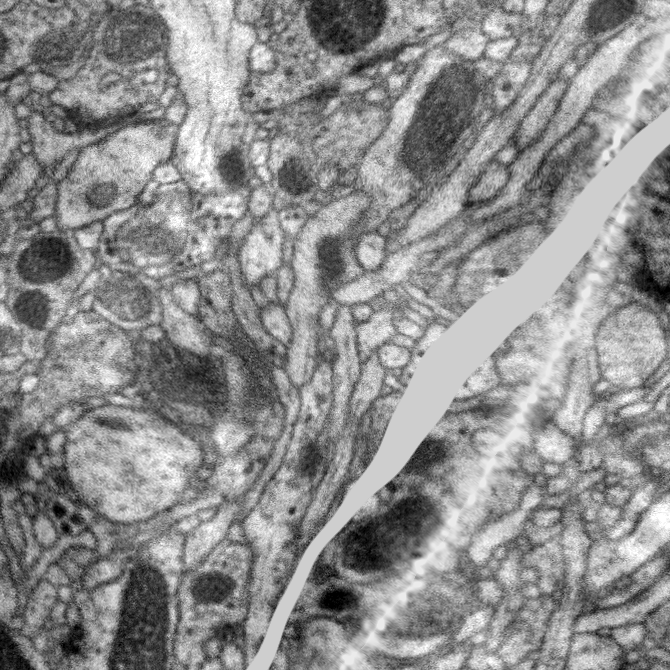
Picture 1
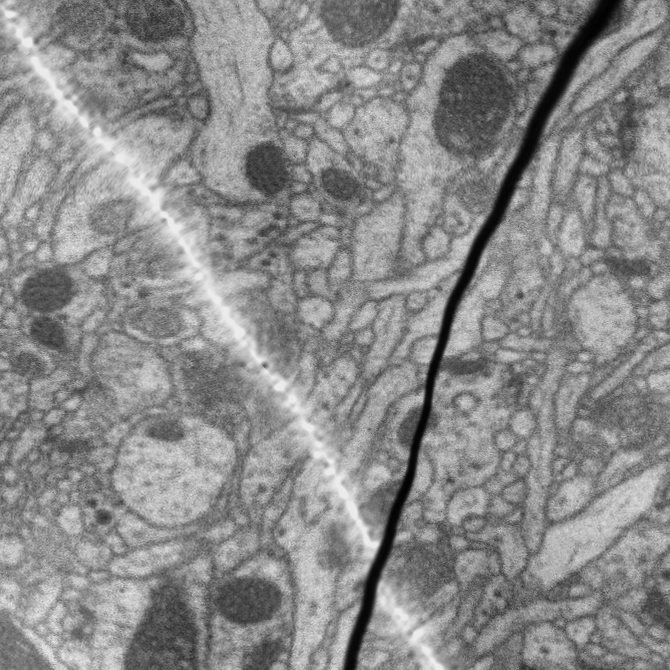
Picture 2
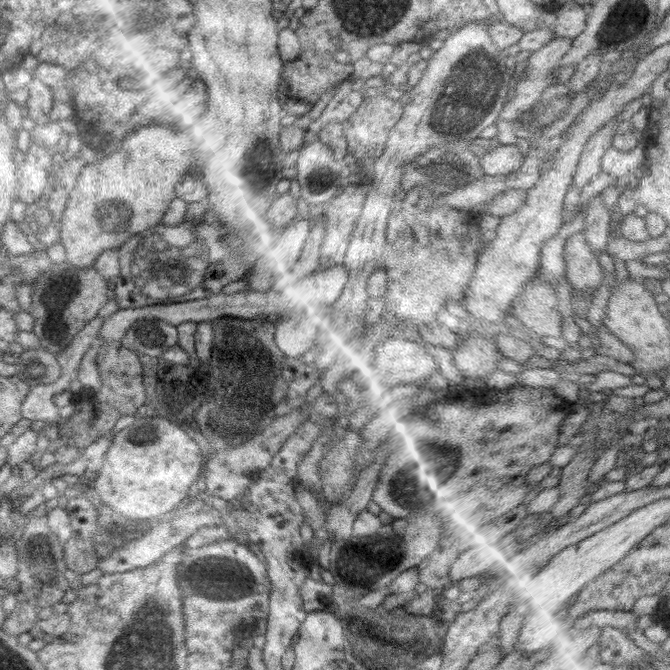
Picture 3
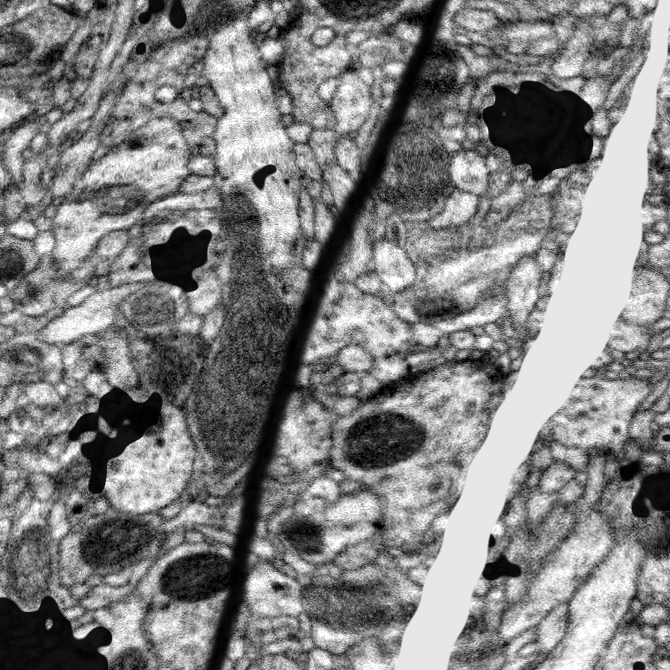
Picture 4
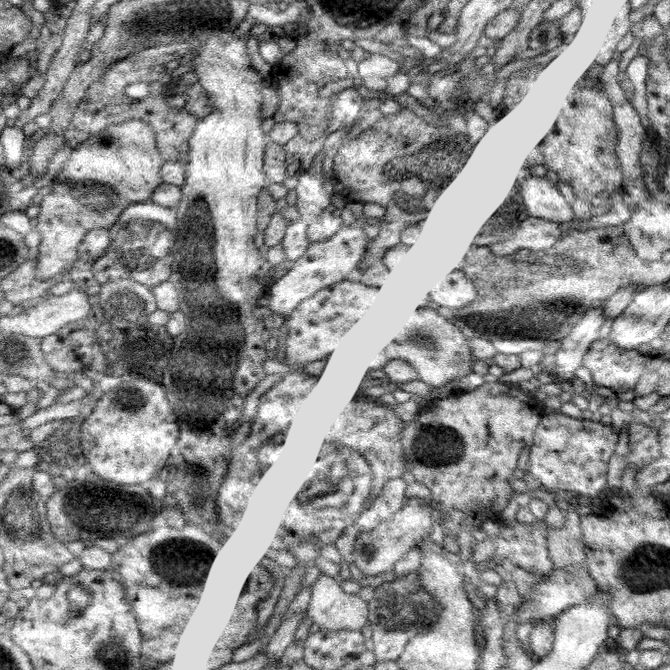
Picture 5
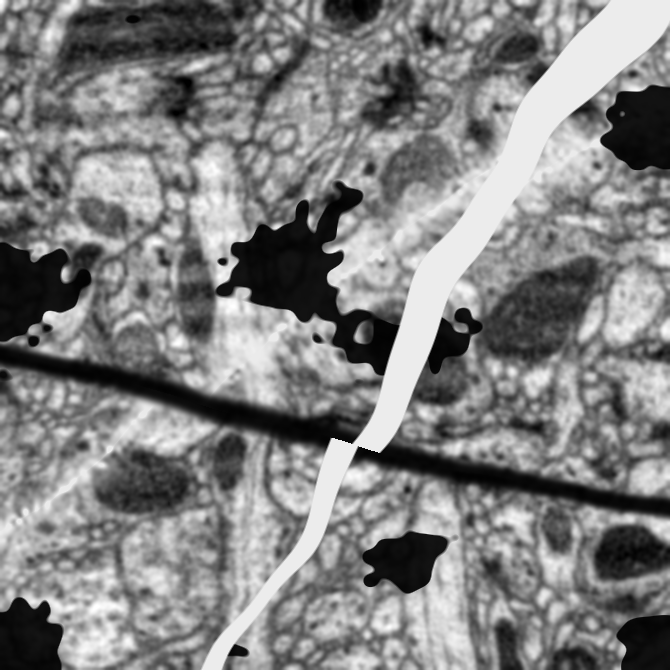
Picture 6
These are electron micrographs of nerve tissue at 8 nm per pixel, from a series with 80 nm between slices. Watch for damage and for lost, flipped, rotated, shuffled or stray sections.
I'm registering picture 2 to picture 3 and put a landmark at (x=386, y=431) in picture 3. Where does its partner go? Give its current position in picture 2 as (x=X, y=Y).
(x=388, y=389)

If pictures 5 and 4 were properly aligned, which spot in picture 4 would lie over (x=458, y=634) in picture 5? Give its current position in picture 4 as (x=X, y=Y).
(x=394, y=639)

